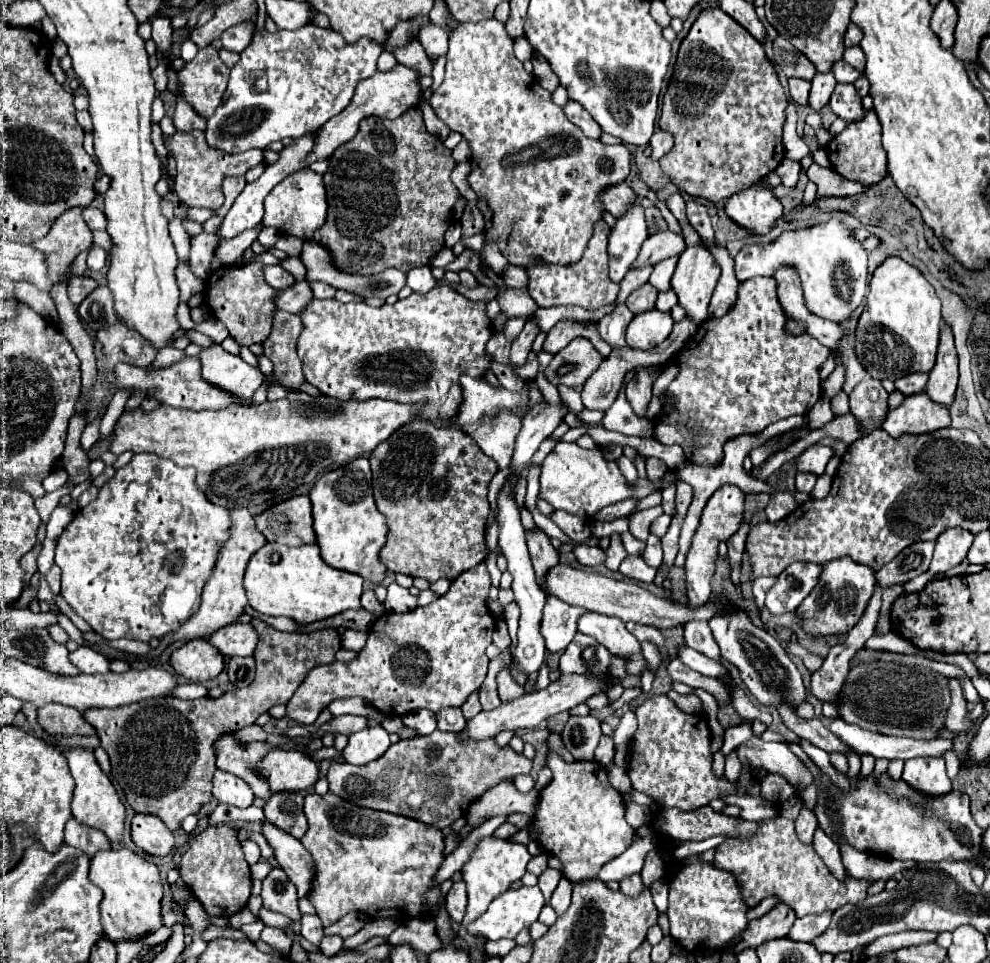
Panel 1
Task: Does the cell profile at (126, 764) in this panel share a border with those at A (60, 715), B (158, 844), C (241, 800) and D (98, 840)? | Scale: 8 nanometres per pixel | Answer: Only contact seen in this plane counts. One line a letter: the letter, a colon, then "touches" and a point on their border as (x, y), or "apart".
A: touches (89, 723)
B: touches (159, 818)
C: touches (212, 783)
D: apart

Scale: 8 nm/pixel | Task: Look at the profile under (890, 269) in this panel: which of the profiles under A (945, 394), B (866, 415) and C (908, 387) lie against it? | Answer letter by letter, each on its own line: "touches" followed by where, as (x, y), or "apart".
A: touches (937, 348)
B: touches (873, 377)
C: touches (911, 373)

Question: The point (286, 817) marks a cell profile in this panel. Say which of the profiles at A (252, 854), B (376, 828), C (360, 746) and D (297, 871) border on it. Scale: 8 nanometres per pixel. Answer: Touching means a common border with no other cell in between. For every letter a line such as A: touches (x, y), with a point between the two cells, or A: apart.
A: apart
B: touches (305, 818)
C: apart
D: touches (281, 831)

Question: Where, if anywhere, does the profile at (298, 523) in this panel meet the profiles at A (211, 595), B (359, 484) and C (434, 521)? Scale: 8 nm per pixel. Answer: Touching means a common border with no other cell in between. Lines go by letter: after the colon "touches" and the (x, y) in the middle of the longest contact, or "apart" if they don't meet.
A: touches (259, 530)
B: touches (312, 519)
C: apart

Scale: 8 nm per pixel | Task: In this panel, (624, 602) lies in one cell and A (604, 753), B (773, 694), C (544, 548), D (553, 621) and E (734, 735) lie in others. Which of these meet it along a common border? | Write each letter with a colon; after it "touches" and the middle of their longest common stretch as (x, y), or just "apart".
A: apart
B: touches (714, 616)
C: touches (547, 573)
D: touches (569, 604)
E: apart

